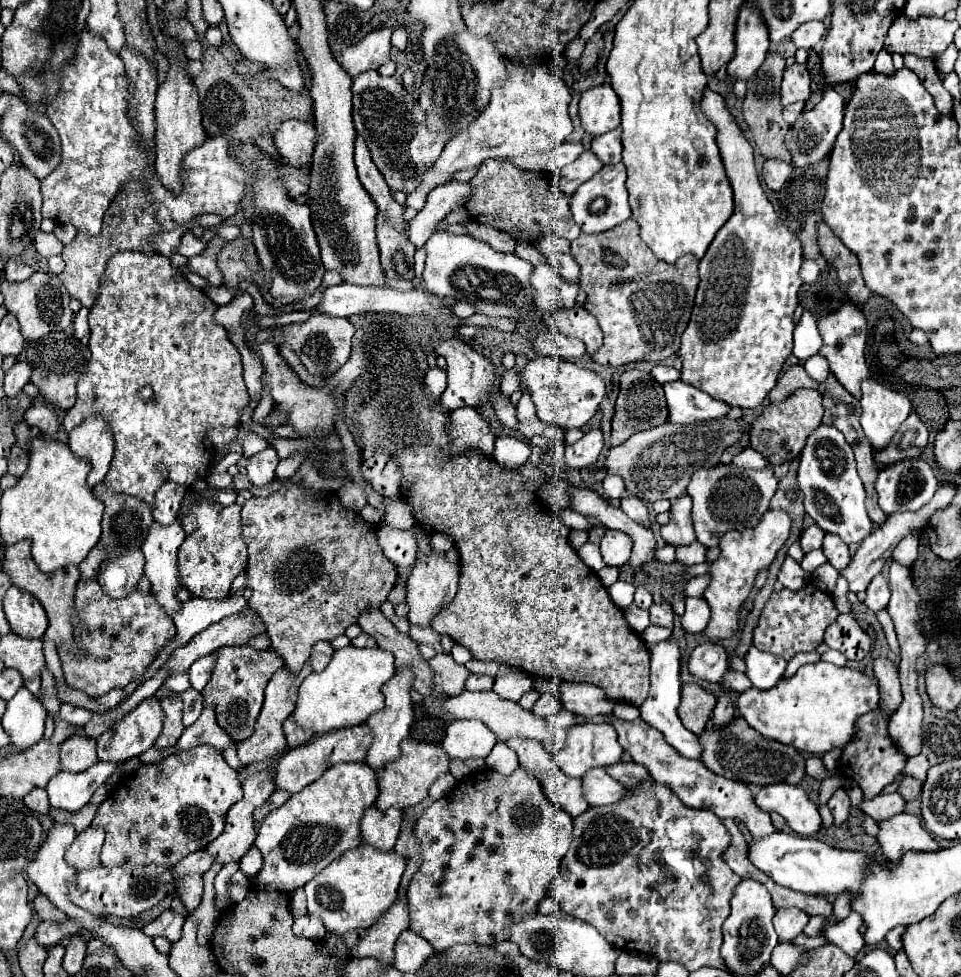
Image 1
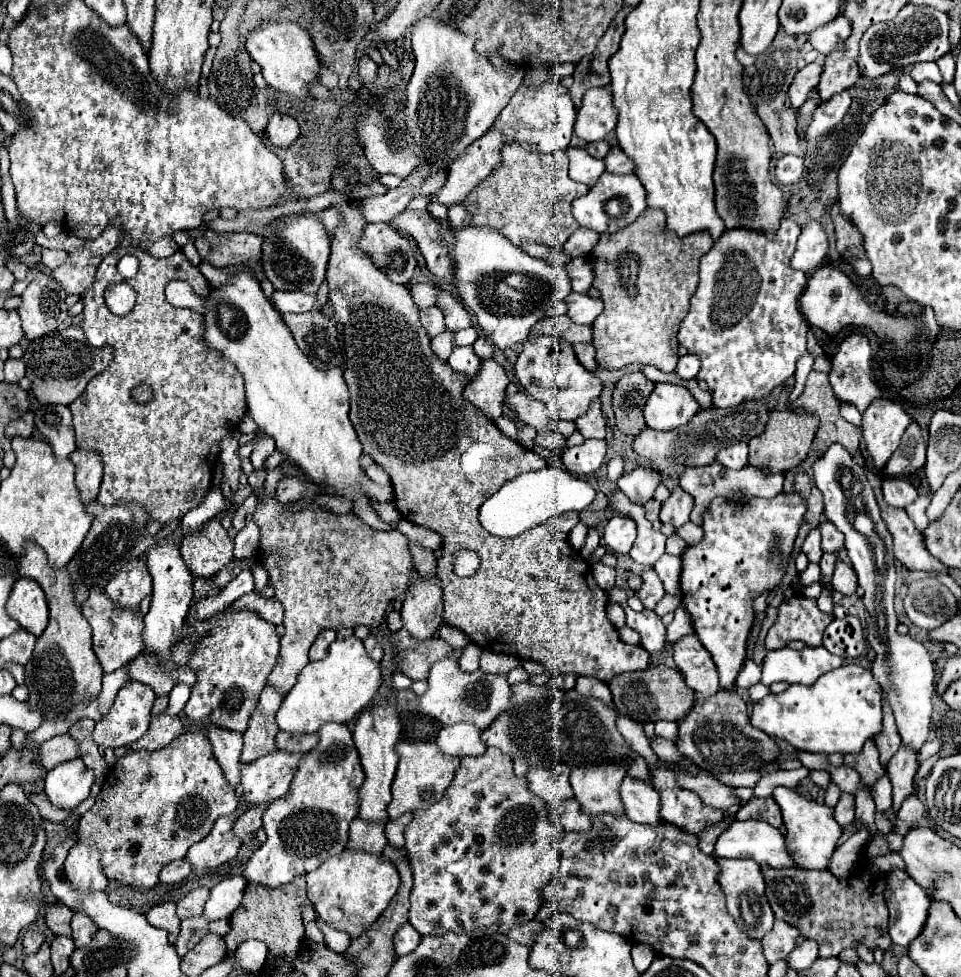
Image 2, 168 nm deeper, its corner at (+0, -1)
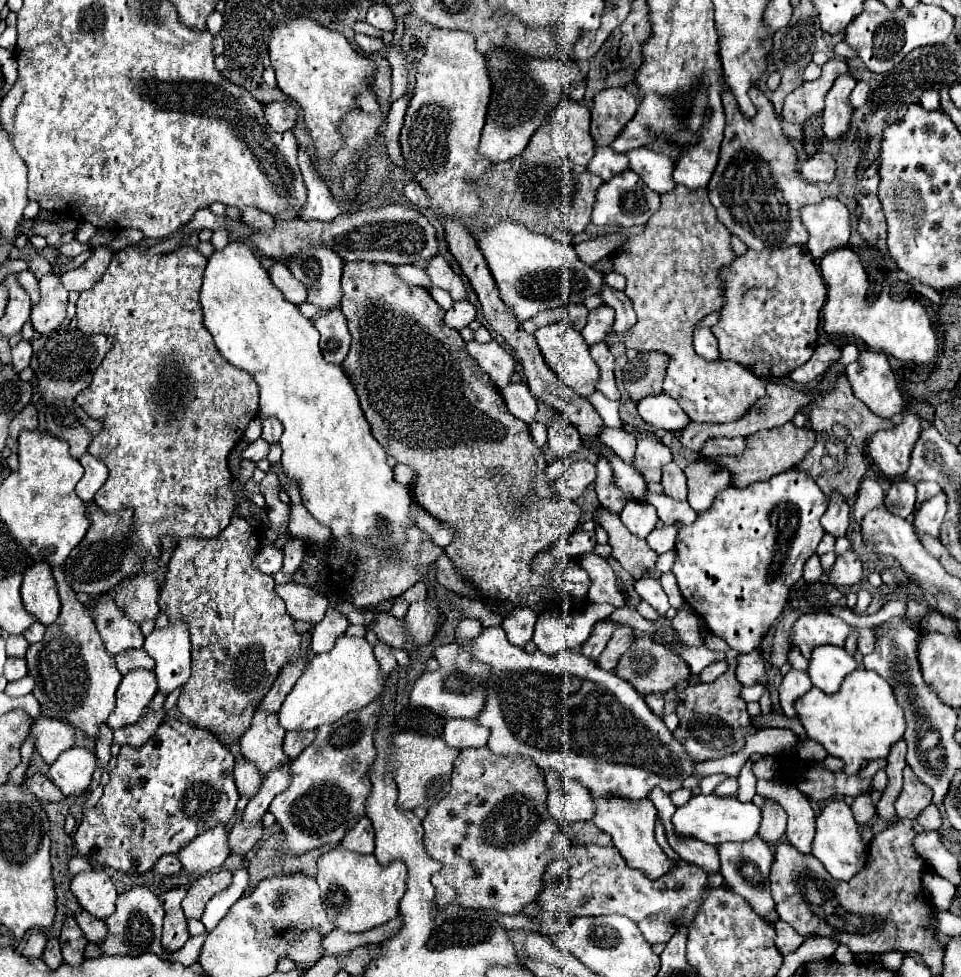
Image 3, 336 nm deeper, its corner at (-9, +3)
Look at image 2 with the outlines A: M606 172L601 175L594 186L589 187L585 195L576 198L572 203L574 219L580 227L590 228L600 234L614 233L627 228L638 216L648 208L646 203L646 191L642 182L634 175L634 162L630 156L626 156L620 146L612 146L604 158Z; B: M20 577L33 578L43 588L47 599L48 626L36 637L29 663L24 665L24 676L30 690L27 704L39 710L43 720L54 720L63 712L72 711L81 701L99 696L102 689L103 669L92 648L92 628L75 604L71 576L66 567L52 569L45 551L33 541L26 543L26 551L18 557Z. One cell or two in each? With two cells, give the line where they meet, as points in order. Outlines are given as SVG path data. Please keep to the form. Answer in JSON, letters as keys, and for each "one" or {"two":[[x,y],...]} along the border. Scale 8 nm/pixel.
{"A":{"two":[[606,171],[620,173],[633,174]]},"B":"one"}

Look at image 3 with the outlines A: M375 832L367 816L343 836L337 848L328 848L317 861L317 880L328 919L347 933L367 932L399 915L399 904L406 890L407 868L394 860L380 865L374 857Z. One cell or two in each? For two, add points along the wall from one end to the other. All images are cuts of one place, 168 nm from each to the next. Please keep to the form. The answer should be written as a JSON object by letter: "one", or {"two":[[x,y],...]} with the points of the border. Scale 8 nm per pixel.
{"A":{"two":[[339,845],[359,853],[373,853]]}}

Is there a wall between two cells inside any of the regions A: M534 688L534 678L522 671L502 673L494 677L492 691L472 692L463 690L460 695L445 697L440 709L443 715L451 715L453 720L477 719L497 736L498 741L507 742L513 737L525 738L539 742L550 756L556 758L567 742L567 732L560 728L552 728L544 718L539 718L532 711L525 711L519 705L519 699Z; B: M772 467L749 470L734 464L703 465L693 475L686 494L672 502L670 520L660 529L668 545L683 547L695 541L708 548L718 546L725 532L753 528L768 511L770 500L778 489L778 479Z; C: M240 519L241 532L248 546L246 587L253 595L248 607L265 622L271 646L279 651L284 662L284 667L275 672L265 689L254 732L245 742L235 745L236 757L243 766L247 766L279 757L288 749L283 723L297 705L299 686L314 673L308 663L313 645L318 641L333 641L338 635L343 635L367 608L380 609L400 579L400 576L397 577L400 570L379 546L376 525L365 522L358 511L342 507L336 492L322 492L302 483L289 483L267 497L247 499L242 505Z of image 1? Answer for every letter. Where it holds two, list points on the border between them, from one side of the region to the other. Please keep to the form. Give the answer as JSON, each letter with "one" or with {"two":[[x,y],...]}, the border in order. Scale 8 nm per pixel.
{"A":{"two":[[494,690],[498,696],[517,702]]},"B":{"two":[[686,494],[689,495],[691,500],[691,520],[697,540]]},"C":{"two":[[307,662],[297,672],[284,667]]}}

